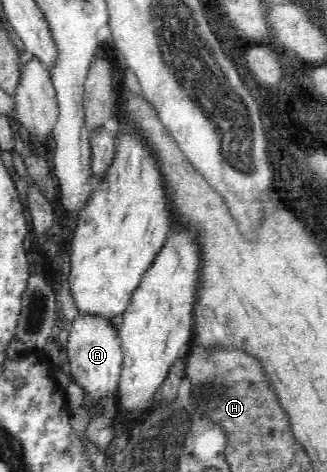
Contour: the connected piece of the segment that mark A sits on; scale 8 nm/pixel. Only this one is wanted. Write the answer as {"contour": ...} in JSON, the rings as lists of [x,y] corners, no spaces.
{"contour":[[[81,311],[69,326],[67,338],[67,358],[70,372],[75,381],[97,404],[111,392],[117,392],[123,366],[123,347],[120,331],[113,326],[111,319],[103,313],[83,313]]]}

